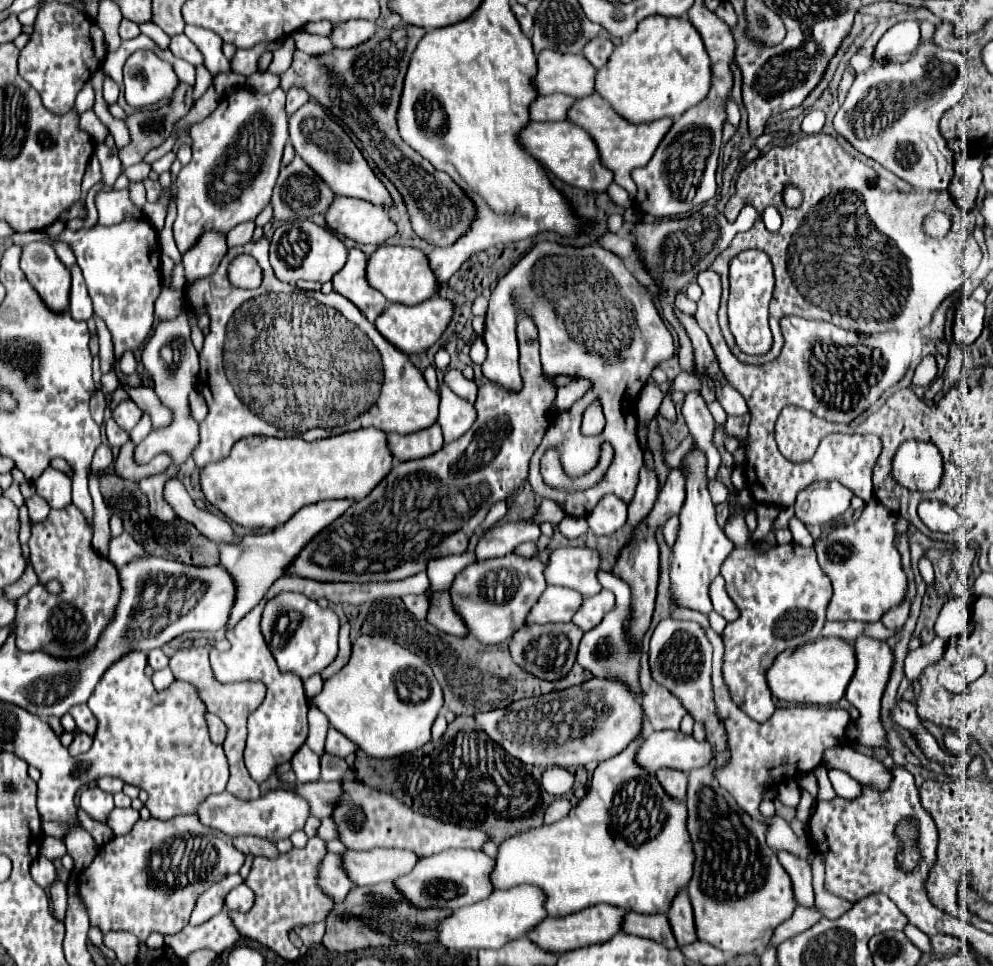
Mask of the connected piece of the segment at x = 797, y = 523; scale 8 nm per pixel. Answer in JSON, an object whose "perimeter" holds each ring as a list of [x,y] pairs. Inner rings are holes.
{"perimeter":[[[795,516],[789,520],[789,530],[793,534],[793,542],[801,544],[804,547],[812,547],[814,544],[814,539],[811,538],[811,534],[807,532],[807,528],[801,524],[801,520],[797,520]]]}

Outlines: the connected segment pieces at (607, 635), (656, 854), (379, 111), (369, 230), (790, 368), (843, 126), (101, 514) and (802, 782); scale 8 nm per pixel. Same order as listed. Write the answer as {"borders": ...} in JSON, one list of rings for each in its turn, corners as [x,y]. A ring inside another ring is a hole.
{"borders":[[[[597,572],[597,578],[599,578],[599,584],[605,588],[605,590],[611,590],[617,598],[617,604],[615,604],[615,610],[611,610],[599,626],[595,626],[593,630],[585,632],[583,638],[581,638],[581,644],[579,644],[579,654],[577,654],[577,662],[591,670],[591,674],[595,676],[617,676],[619,680],[625,680],[625,684],[629,684],[629,688],[633,688],[635,696],[639,696],[639,676],[637,676],[637,664],[639,664],[639,650],[633,650],[629,648],[629,644],[625,644],[625,626],[627,626],[627,620],[629,620],[629,604],[631,604],[631,592],[629,592],[629,586],[611,576],[609,572]]],[[[635,740],[629,748],[625,748],[625,752],[601,762],[593,774],[593,780],[591,780],[591,788],[587,790],[587,796],[569,812],[567,818],[559,820],[559,822],[553,822],[553,824],[543,824],[539,828],[531,828],[527,832],[521,832],[517,836],[511,836],[507,838],[499,850],[497,850],[497,862],[491,870],[491,884],[495,890],[505,890],[505,888],[511,888],[511,886],[519,886],[519,884],[533,884],[537,888],[541,888],[545,892],[545,910],[549,916],[567,916],[567,914],[573,914],[573,912],[579,912],[579,910],[585,910],[589,906],[597,906],[597,904],[613,904],[617,908],[623,908],[623,910],[635,910],[639,914],[665,914],[669,910],[669,900],[673,900],[673,894],[677,894],[677,888],[685,888],[687,882],[689,882],[689,876],[693,874],[693,846],[689,844],[689,834],[687,834],[687,828],[685,828],[685,814],[687,814],[687,808],[685,804],[677,804],[675,800],[669,800],[669,796],[665,796],[663,788],[659,786],[657,778],[655,776],[649,776],[647,772],[641,772],[641,768],[637,768],[633,764],[633,750],[637,750],[637,744],[639,740]],[[623,788],[623,816],[617,814],[615,810],[615,802],[617,802],[617,796]]],[[[397,24],[393,28],[379,28],[373,40],[367,40],[365,44],[361,44],[361,48],[351,48],[351,52],[335,48],[335,52],[327,56],[315,58],[297,50],[291,68],[279,78],[283,90],[289,90],[293,86],[307,90],[315,102],[325,106],[333,116],[337,116],[351,128],[351,132],[361,140],[363,148],[375,160],[379,170],[397,186],[397,190],[405,198],[413,230],[423,240],[435,246],[451,246],[469,232],[473,220],[477,218],[477,208],[473,200],[463,192],[463,188],[451,180],[449,174],[435,170],[425,158],[421,158],[411,146],[405,144],[405,140],[399,136],[397,126],[397,110],[401,104],[407,64],[423,34],[423,28]],[[341,84],[349,92],[349,96],[355,98],[357,108],[353,110],[359,112],[361,108],[373,122],[373,128],[363,128],[357,118],[359,114],[341,110]]],[[[335,196],[325,212],[327,228],[357,244],[381,244],[395,234],[395,224],[383,208],[365,200]]],[[[705,270],[697,276],[697,284],[703,288],[703,296],[699,300],[699,308],[695,314],[697,324],[705,330],[709,336],[715,352],[717,362],[721,362],[721,370],[727,376],[727,380],[741,392],[741,396],[747,400],[751,422],[749,422],[749,436],[747,436],[747,450],[745,450],[745,474],[749,482],[749,492],[753,498],[761,504],[777,504],[777,506],[793,506],[797,492],[807,488],[809,484],[817,480],[837,480],[843,486],[847,486],[855,496],[869,502],[873,500],[872,472],[881,454],[881,440],[873,434],[832,434],[821,440],[821,446],[817,454],[807,462],[789,462],[781,456],[777,450],[775,438],[773,438],[773,426],[775,420],[785,404],[801,406],[809,412],[819,412],[821,418],[827,418],[829,422],[843,422],[849,424],[855,416],[865,412],[867,406],[871,406],[885,388],[895,386],[907,372],[913,346],[909,336],[901,332],[885,332],[885,334],[857,334],[847,332],[839,326],[833,326],[829,322],[815,322],[805,320],[797,316],[783,316],[781,318],[781,332],[785,338],[785,344],[781,348],[781,354],[767,364],[761,366],[749,366],[737,360],[737,356],[731,354],[717,317],[719,300],[721,300],[721,280],[713,270]],[[825,344],[827,356],[823,356],[823,370],[821,370],[821,384],[813,384],[811,374],[811,358],[813,358],[813,346]],[[845,440],[865,440],[866,447],[848,447],[845,454]]],[[[921,20],[921,36],[927,40],[923,42],[915,56],[905,64],[883,64],[875,62],[867,72],[857,74],[843,106],[835,114],[835,130],[845,136],[859,152],[877,160],[881,166],[903,178],[915,188],[921,190],[947,190],[953,180],[953,152],[947,148],[943,136],[939,134],[939,118],[943,112],[961,102],[965,90],[969,88],[969,62],[961,52],[943,50],[929,42],[933,36],[933,24]]],[[[89,474],[89,492],[95,504],[95,534],[93,534],[93,548],[97,552],[101,552],[103,556],[107,556],[107,548],[109,548],[109,510],[101,498],[99,492],[99,474]]],[[[807,772],[803,776],[797,776],[797,784],[799,784],[799,788],[803,792],[809,792],[811,796],[817,796],[819,788],[817,788],[817,780],[815,780],[815,776],[811,772]]]]}

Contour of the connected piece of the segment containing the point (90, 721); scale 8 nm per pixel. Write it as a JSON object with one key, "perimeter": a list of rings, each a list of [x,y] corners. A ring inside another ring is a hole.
{"perimeter":[[[86,703],[73,706],[69,713],[81,732],[85,732],[89,736],[95,736],[95,732],[97,732],[97,718],[93,716],[93,712],[89,710]]]}

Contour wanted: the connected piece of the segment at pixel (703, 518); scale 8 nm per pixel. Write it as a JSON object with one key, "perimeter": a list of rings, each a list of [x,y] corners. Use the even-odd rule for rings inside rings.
{"perimeter":[[[693,452],[691,456],[687,456],[685,476],[687,476],[687,498],[679,514],[681,528],[671,552],[671,594],[673,594],[671,608],[689,608],[701,614],[709,614],[713,610],[709,598],[709,584],[719,574],[721,560],[729,556],[733,544],[715,522],[715,508],[707,490],[703,452]]]}

